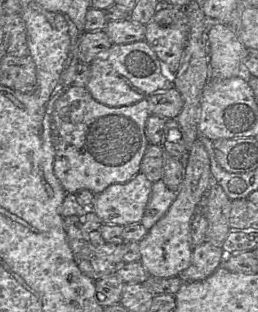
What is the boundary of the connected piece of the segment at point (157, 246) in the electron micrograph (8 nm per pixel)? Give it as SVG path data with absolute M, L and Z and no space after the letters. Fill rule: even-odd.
M197 139L186 155L184 178L174 201L166 214L139 241L140 262L150 276L161 278L179 276L190 266L193 252L190 242L190 222L194 213L200 209L200 201L210 186L211 172L208 153L202 142Z

